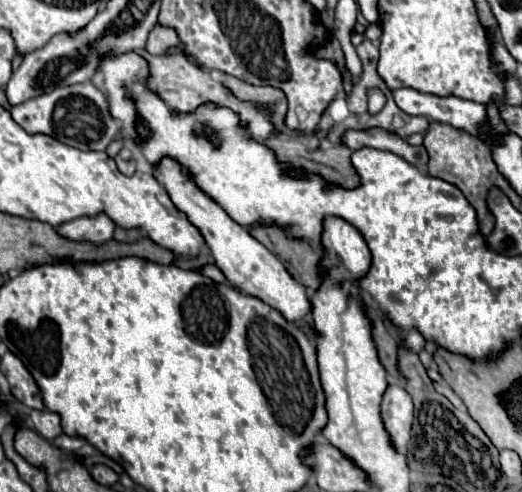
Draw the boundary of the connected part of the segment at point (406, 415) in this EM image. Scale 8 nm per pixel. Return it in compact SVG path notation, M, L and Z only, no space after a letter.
M391 383L387 387L381 403L381 419L391 437L393 449L405 451L411 439L413 407L411 407L411 395L407 395L407 391L403 391L401 385Z

